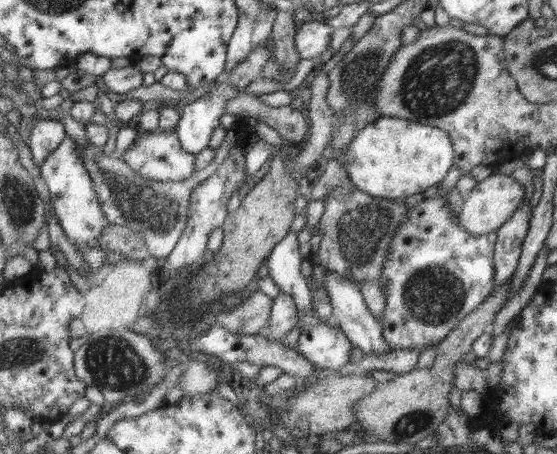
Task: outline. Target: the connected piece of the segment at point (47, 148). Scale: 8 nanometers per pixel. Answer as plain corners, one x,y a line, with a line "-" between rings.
45,119
34,122
26,144
30,148
29,153
33,156
35,164
41,166
42,162
63,142
66,136
63,121

